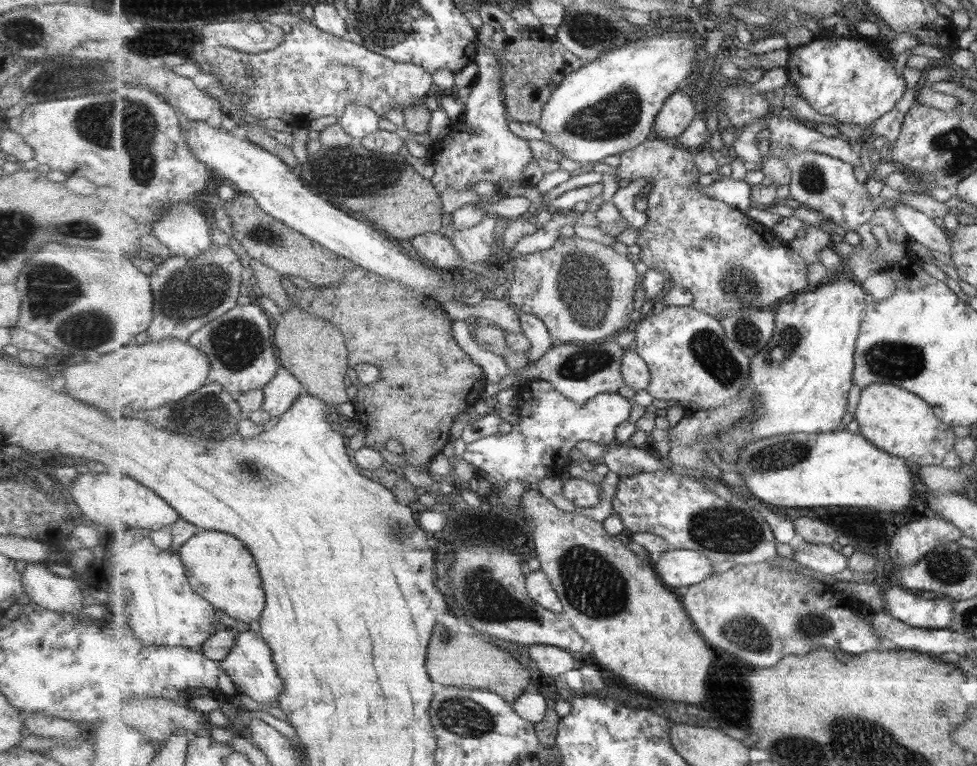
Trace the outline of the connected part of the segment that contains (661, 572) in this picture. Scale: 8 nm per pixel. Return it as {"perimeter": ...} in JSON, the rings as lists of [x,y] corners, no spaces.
{"perimeter":[[[668,550],[657,562],[655,570],[668,587],[691,586],[706,581],[713,573],[713,564],[696,550]]]}

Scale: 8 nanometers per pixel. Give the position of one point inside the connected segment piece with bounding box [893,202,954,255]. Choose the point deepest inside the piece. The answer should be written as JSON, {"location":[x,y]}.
{"location":[922,228]}

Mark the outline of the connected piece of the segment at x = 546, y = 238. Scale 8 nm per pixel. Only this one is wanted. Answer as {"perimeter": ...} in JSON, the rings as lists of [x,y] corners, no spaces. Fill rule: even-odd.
{"perimeter":[[[578,211],[556,212],[553,218],[543,223],[535,234],[524,236],[516,244],[511,256],[521,256],[543,252],[553,248],[560,239],[563,226],[573,226]]]}

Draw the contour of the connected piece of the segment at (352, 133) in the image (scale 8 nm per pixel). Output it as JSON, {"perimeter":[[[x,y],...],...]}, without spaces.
{"perimeter":[[[351,104],[346,108],[346,113],[339,119],[339,123],[349,134],[349,137],[353,137],[355,143],[359,144],[365,137],[379,130],[379,120],[381,120],[381,116],[372,108]]]}

